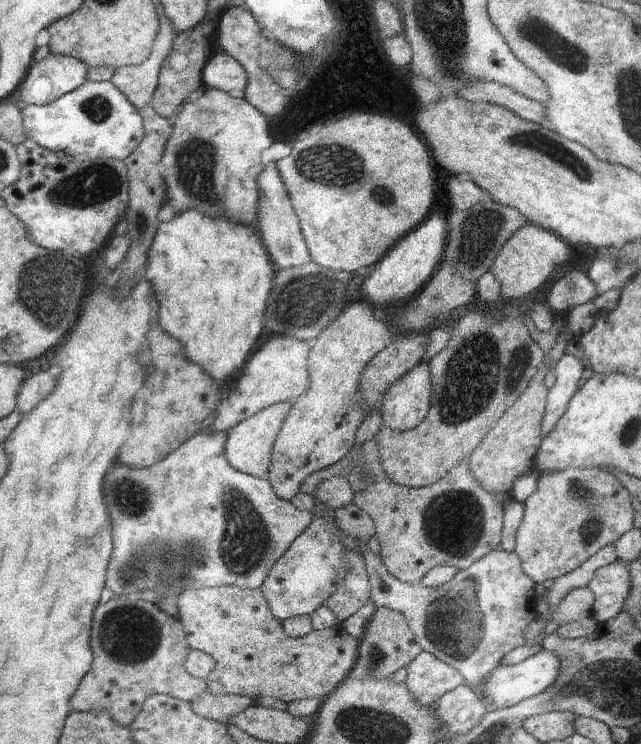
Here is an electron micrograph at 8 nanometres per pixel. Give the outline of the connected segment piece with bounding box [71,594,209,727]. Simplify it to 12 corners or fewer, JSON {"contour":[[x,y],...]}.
{"contour":[[141,596],[98,604],[71,712],[129,727],[152,695],[188,703],[182,623]]}

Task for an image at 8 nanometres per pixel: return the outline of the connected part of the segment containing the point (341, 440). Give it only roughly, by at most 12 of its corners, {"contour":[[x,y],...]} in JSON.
{"contour":[[348,301],[312,342],[268,480],[290,501],[355,446],[364,367],[394,336]]}

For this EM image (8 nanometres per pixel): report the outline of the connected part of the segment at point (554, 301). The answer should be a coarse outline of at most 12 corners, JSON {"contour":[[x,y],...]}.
{"contour":[[569,268],[547,297],[556,316],[596,298],[588,274]]}

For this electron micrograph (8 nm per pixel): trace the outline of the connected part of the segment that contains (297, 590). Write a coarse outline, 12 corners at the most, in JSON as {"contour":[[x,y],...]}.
{"contour":[[320,514],[260,588],[273,617],[310,616],[349,567]]}

